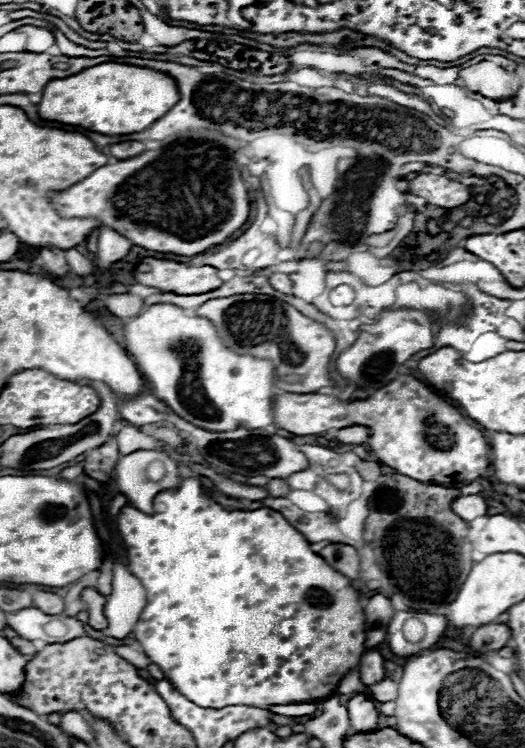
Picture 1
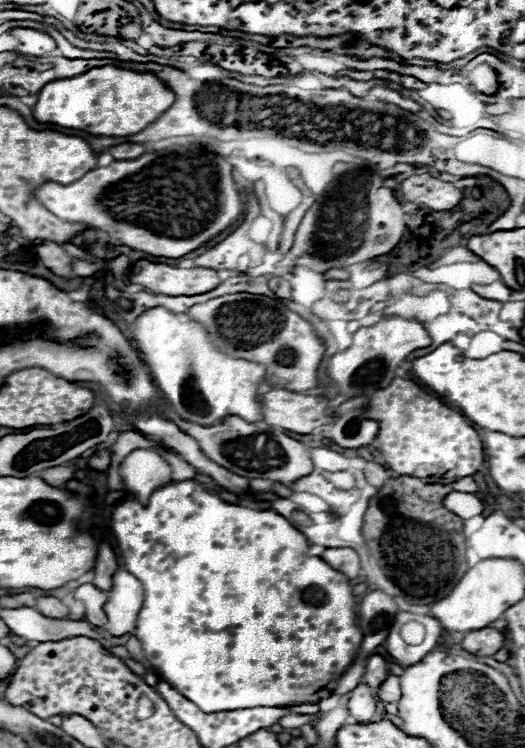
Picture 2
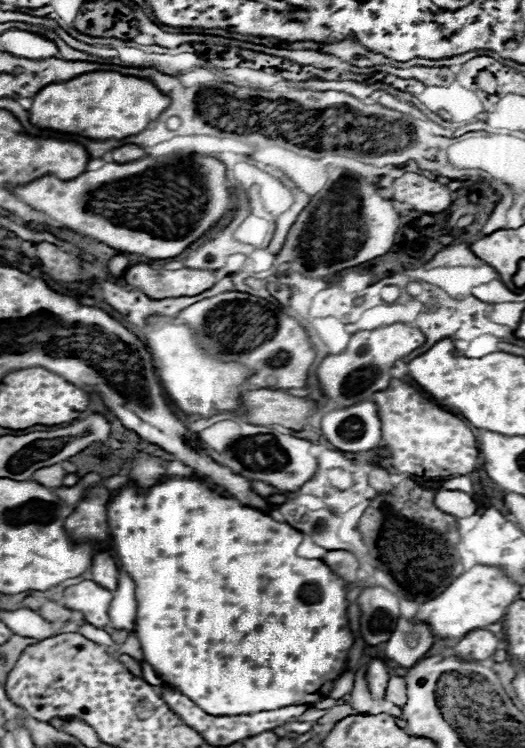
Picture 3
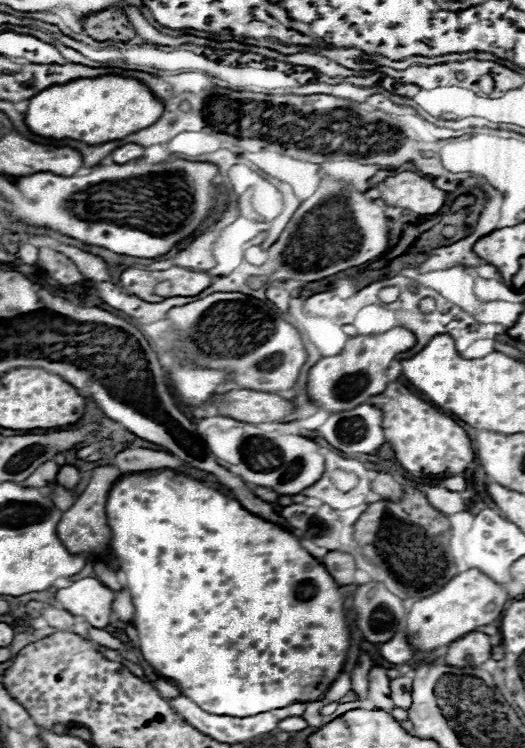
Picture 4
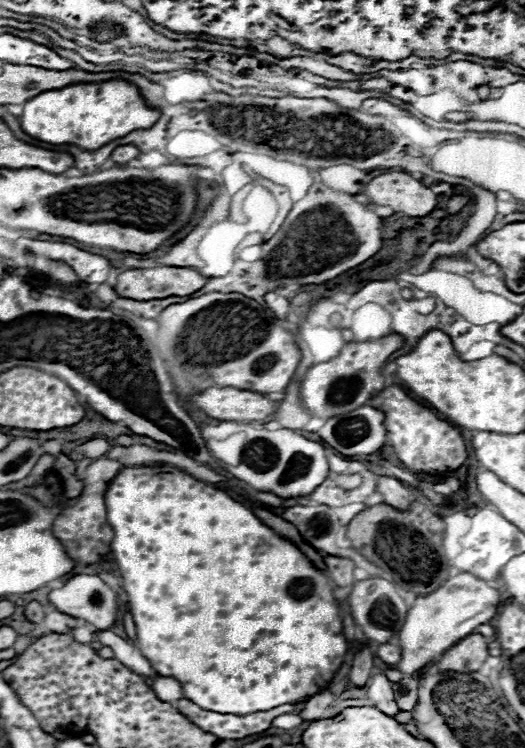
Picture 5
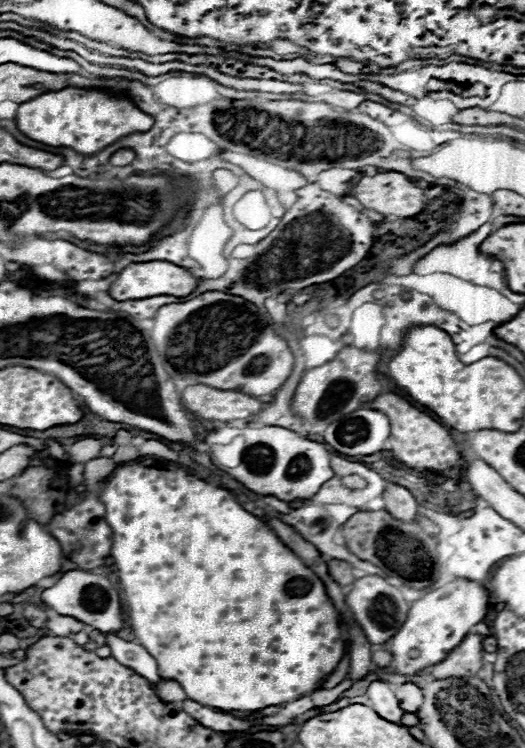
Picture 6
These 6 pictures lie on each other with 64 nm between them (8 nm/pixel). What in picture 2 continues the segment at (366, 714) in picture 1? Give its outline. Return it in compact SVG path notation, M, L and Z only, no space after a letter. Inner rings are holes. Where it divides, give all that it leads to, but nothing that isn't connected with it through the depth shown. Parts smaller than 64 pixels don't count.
M360 680L360 684L350 692L350 700L348 700L348 712L352 722L370 722L374 718L374 710L376 710L374 696L376 696L374 690L368 688L364 680Z

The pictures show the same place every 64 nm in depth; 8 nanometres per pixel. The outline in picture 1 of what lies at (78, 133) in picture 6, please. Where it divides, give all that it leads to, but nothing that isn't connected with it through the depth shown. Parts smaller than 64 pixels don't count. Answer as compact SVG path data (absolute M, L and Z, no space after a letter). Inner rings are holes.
M108 62L86 68L68 78L48 82L42 90L42 100L38 102L38 116L42 120L82 126L90 132L106 136L120 136L146 130L150 124L162 118L178 102L178 98L180 94L176 82L168 74Z

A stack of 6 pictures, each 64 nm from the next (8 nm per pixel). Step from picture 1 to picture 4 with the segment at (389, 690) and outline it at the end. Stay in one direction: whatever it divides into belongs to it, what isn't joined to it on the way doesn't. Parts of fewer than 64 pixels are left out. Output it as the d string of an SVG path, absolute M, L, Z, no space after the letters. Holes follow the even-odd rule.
M406 676L390 680L390 698L398 708L408 710L412 704L412 680Z

